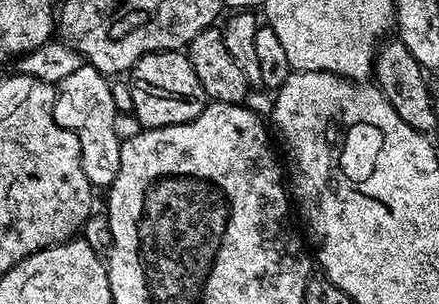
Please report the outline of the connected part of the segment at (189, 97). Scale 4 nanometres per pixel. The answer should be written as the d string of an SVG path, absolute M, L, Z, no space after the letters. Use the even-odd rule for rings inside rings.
M185 51L149 52L141 56L128 73L132 94L132 116L139 120L143 129L163 128L187 124L195 120L207 106L204 86L192 70L192 62Z

